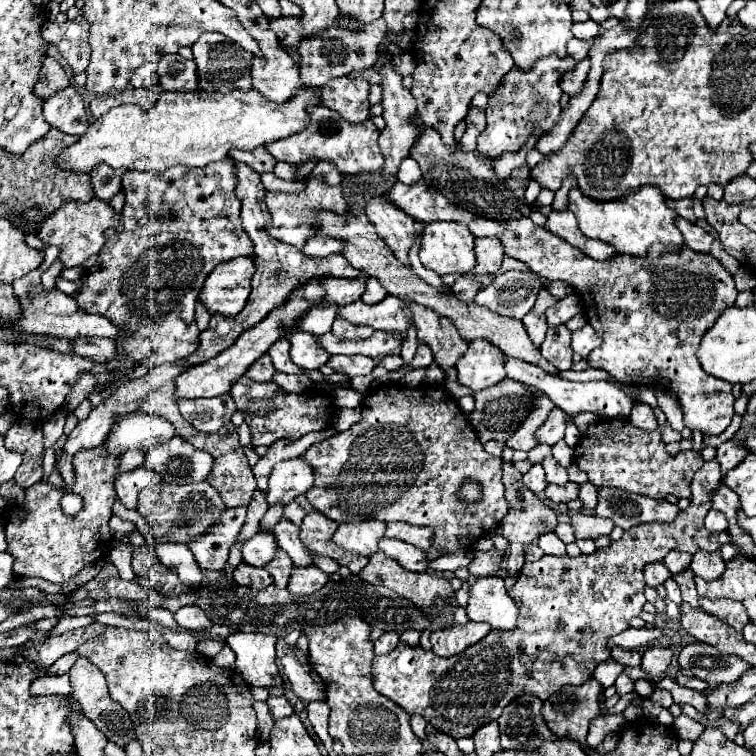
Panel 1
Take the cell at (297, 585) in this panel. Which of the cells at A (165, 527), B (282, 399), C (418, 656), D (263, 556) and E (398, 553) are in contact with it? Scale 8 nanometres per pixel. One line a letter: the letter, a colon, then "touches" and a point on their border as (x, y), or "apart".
A: apart
B: apart
C: apart
D: apart
E: apart

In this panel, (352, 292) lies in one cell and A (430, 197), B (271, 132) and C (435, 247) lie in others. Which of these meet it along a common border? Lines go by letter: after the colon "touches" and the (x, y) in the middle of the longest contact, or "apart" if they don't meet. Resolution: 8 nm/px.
A: apart
B: apart
C: apart

